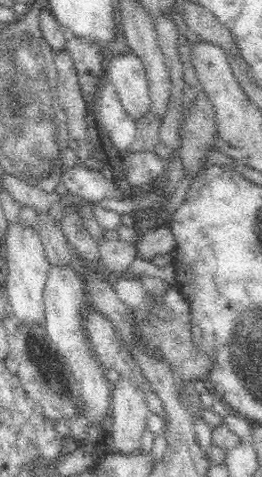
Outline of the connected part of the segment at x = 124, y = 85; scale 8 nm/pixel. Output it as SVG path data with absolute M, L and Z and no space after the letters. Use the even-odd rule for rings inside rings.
M131 50L109 56L106 78L120 98L122 108L134 120L140 120L151 104L149 79L143 61Z

